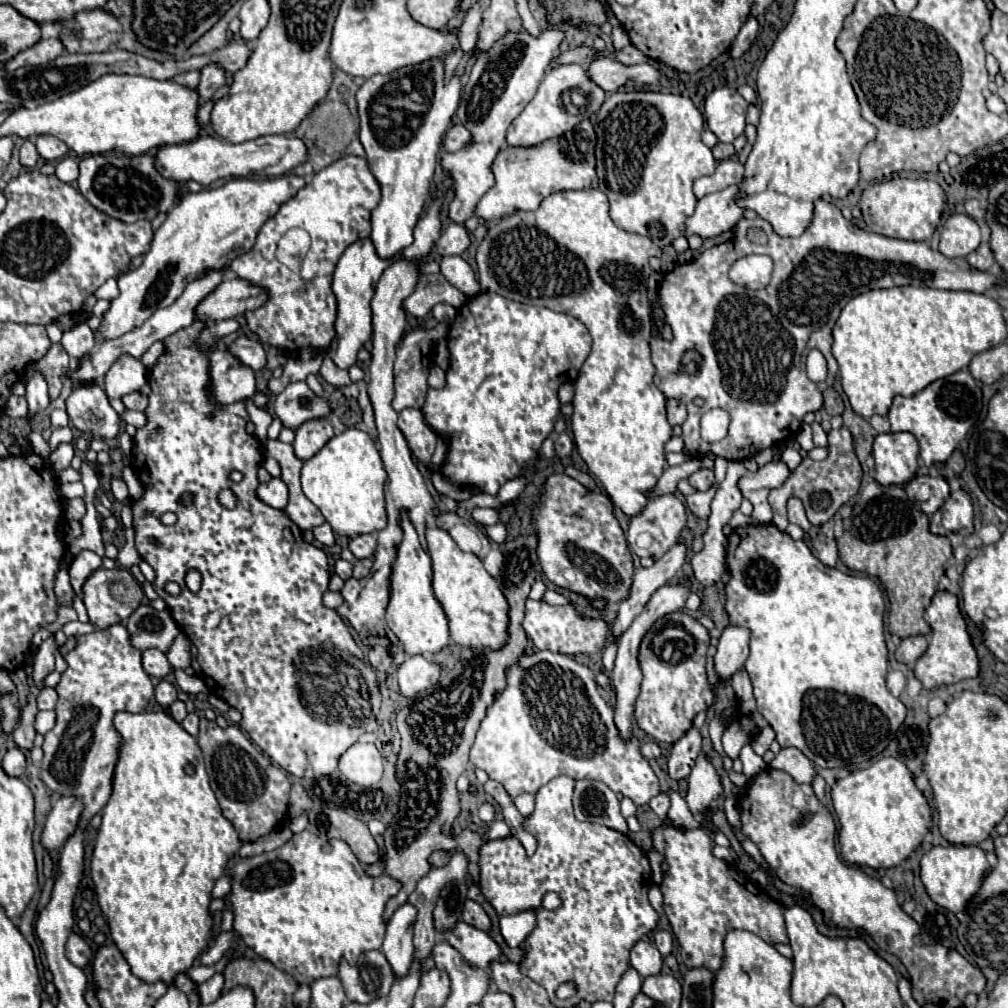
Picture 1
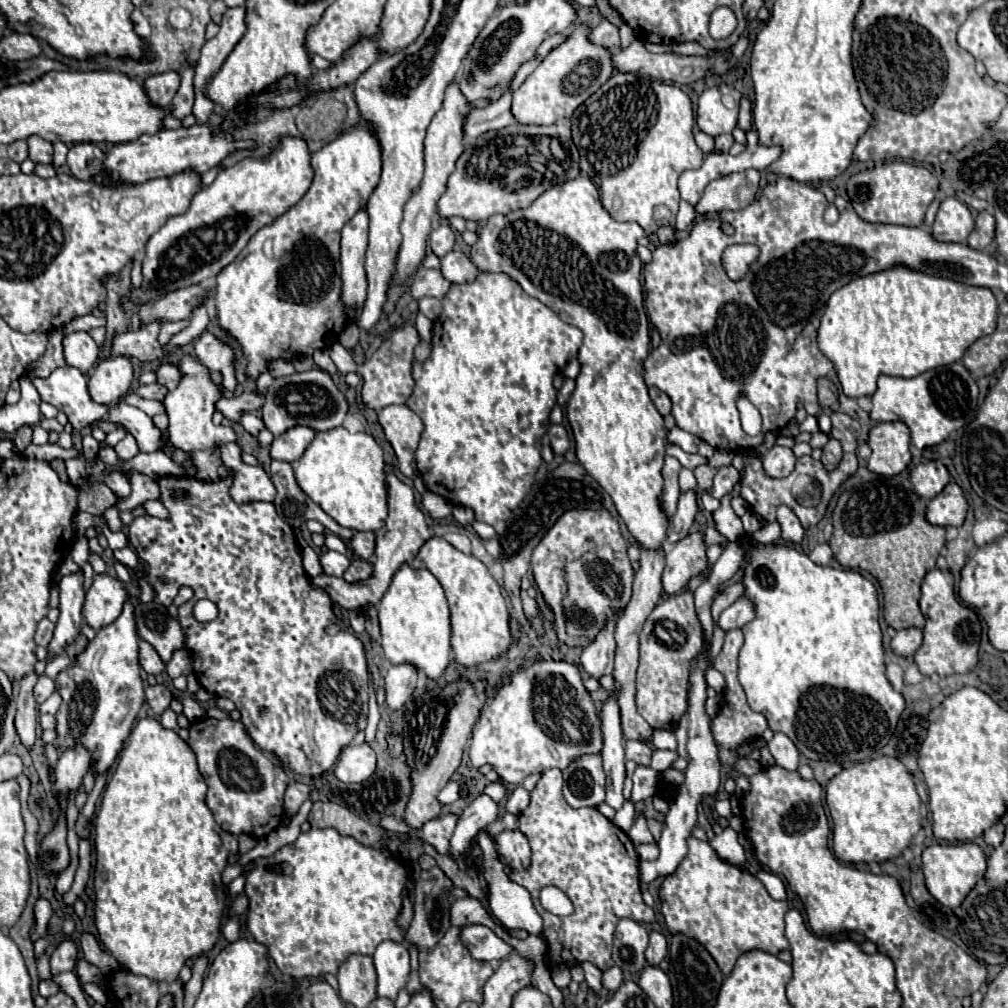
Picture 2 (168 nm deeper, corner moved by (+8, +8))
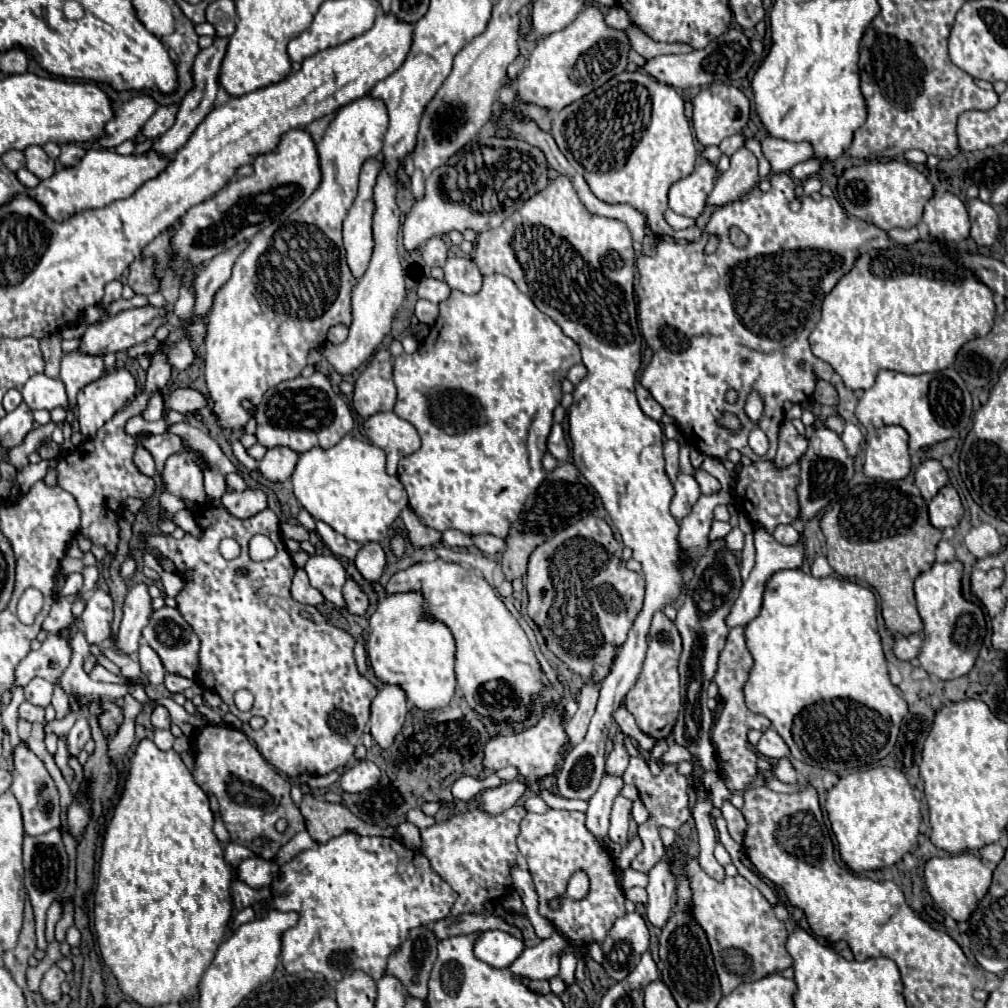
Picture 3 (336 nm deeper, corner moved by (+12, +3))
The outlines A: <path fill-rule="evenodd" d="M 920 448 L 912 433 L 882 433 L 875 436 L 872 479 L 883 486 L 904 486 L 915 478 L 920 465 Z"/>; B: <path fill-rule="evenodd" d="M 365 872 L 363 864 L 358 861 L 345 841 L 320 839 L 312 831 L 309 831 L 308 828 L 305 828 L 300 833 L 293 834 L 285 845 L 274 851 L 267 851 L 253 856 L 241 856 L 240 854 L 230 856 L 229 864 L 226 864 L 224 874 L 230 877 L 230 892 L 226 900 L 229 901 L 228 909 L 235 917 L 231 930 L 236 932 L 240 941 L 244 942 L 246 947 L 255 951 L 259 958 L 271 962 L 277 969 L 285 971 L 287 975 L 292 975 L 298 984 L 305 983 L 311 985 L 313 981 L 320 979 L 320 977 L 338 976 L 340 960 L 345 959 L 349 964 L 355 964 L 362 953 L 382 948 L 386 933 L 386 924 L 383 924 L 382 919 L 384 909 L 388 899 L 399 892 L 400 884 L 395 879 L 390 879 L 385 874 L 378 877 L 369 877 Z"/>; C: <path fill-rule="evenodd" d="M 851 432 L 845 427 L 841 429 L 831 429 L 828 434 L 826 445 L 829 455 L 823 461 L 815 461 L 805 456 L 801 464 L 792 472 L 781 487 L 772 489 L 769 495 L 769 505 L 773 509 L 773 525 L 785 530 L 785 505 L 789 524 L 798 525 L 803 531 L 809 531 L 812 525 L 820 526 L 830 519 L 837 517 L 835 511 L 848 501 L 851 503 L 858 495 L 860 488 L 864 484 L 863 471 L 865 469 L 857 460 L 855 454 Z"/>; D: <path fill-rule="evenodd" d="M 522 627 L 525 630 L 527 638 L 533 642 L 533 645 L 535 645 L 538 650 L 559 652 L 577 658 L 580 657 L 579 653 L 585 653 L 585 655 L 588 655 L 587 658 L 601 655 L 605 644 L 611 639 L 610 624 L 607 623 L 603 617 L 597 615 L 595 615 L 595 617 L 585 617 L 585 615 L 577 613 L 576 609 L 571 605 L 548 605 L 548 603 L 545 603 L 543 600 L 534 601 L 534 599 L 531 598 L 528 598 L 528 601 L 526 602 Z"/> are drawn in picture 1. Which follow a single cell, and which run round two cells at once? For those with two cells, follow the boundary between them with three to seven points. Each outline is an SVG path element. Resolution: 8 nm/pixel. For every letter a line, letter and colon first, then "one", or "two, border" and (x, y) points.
A: one
B: one
C: two, border (787, 504), (786, 500), (791, 495), (797, 496), (804, 506), (806, 517), (812, 524)
D: one

